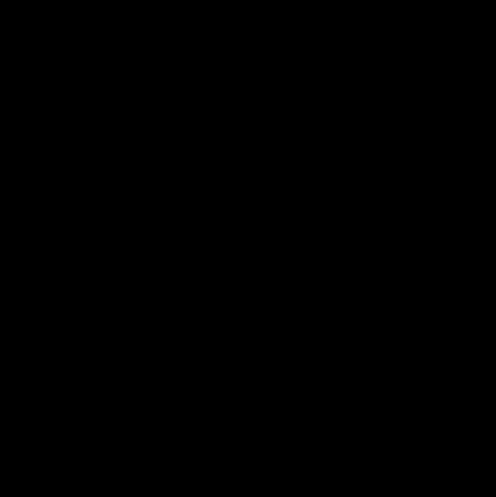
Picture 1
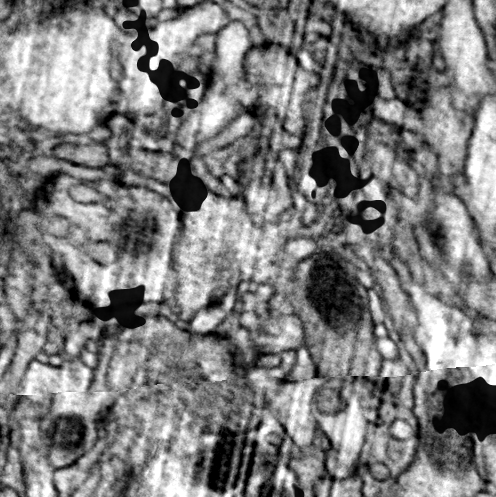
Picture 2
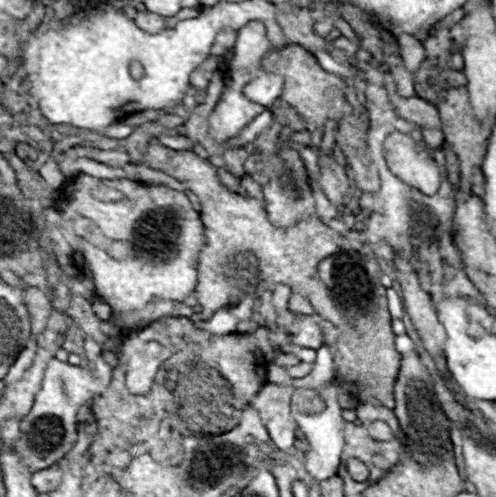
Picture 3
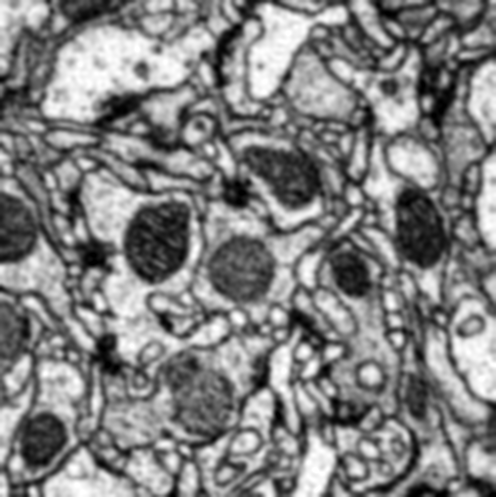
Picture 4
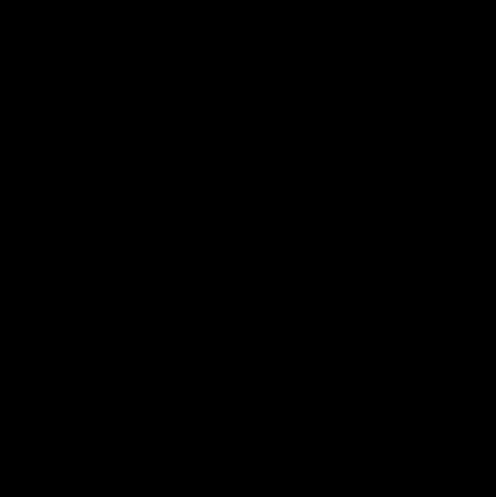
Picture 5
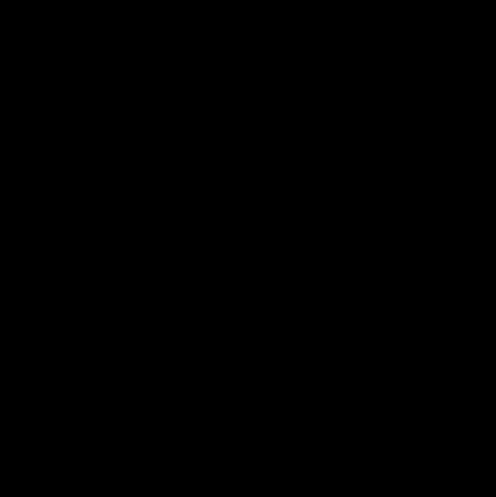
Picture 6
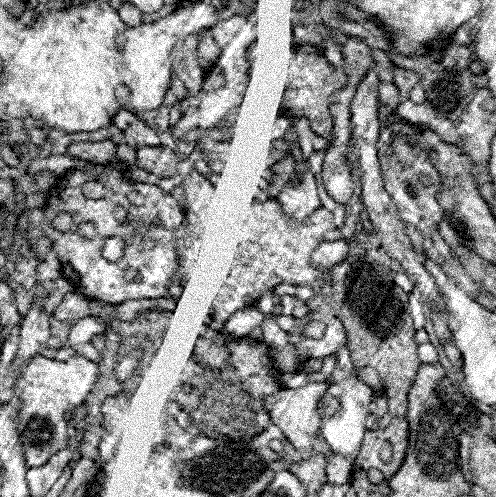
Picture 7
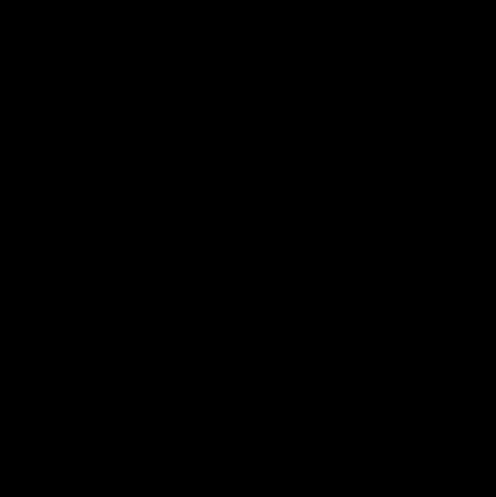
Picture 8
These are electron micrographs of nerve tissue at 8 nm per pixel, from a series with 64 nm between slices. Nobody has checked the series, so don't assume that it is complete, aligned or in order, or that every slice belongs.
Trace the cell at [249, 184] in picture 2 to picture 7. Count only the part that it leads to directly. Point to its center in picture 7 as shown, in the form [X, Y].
[296, 202]

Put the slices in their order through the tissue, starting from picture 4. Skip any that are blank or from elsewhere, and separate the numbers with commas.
4, 3, 2, 7

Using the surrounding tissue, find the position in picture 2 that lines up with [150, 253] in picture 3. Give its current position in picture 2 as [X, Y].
[130, 254]

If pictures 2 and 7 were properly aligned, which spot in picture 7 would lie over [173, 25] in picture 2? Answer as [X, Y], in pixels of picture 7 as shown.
[172, 19]

